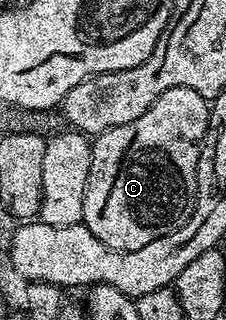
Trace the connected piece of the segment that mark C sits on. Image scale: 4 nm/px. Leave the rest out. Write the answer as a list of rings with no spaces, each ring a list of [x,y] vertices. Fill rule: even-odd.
[[[171,87],[131,123],[96,134],[92,142],[91,171],[83,195],[84,225],[107,247],[126,253],[147,247],[155,239],[183,227],[189,221],[197,198],[197,164],[209,122],[210,102],[191,87]]]

